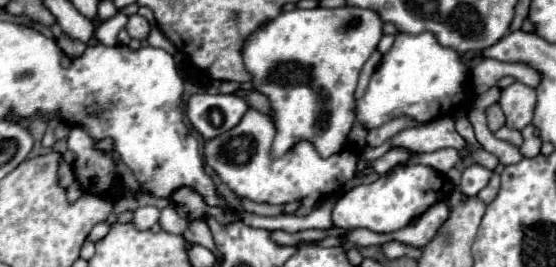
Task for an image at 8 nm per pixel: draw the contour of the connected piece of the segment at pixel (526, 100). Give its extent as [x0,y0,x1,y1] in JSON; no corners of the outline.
[499,82,537,130]

